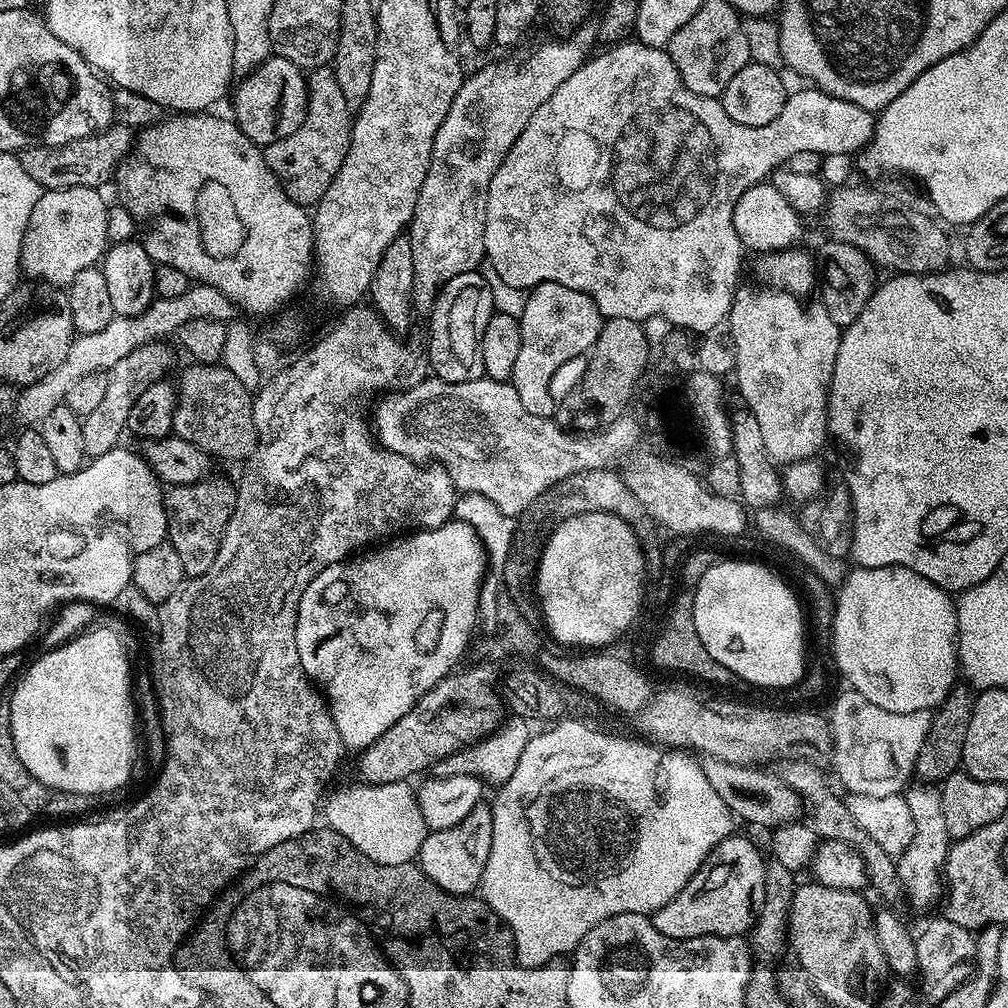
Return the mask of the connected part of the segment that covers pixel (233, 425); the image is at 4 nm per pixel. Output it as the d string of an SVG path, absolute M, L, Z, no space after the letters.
M192 362L189 365L180 376L176 409L172 415L172 432L186 438L186 442L194 442L194 446L198 446L217 461L247 460L258 443L249 392L220 362L215 364Z

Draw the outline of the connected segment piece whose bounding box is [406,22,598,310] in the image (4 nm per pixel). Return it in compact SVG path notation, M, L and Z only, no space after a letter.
M585 22L569 32L572 33L564 41L548 40L538 45L525 60L496 60L478 69L473 76L471 73L460 85L442 126L438 126L432 147L432 161L414 206L412 223L406 232L414 250L414 304L417 309L431 309L440 289L450 282L450 278L463 272L475 272L481 267L485 259L484 227L490 178L494 178L498 166L502 166L506 154L510 154L522 130L526 130L530 118L534 118L534 110L538 110L538 106L542 106L542 102L546 102L546 98L550 98L550 94L554 94L554 90L558 90L558 86L562 86L562 82L566 82L574 70L584 65L593 51L592 43L595 45L598 40L598 28L592 22Z

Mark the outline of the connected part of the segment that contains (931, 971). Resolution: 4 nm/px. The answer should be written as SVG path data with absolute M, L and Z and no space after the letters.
M937 915L937 920L932 920L920 934L915 937L917 950L917 966L918 979L920 978L920 988L918 984L918 992L925 1001L935 1002L946 999L950 994L954 994L954 990L958 990L958 986L962 986L962 982L966 982L972 973L976 970L976 936L973 929L958 926L958 922L950 922L947 916Z

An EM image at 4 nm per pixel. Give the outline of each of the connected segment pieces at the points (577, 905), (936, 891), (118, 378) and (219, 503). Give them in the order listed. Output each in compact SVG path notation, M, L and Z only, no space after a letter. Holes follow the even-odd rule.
M561 719L545 727L548 728L545 732L537 731L533 735L526 750L522 750L522 758L518 758L518 766L514 766L514 774L510 774L505 784L499 785L497 792L500 793L497 794L496 801L491 801L490 804L494 830L490 842L490 858L486 858L486 870L480 879L479 891L484 903L512 933L514 954L519 960L519 967L524 970L540 970L553 957L564 958L560 956L567 957L575 953L581 938L606 918L614 918L627 912L651 914L664 908L666 902L670 902L670 898L682 891L686 882L690 882L694 873L703 866L714 846L718 846L718 842L722 842L734 832L731 810L726 806L726 802L722 802L722 798L718 798L714 786L706 782L706 774L695 759L691 760L691 755L661 750L638 738L627 740L624 736L607 736L580 720L568 719Z
M936 786L909 787L903 793L906 806L914 818L914 838L910 846L896 860L896 879L900 881L903 899L916 908L928 908L942 896L942 873L948 857L950 837L946 830L946 817L942 815L940 788ZM940 896L940 897L939 897Z
M153 342L137 346L130 354L120 358L114 366L106 372L108 381L102 403L91 414L82 418L82 438L85 442L85 457L101 456L117 447L121 443L120 435L125 435L130 410L134 402L151 384L161 381L168 367L172 364L172 352L167 343Z
M199 480L190 486L169 487L164 493L164 509L168 515L167 543L178 554L185 577L201 576L214 568L214 558L220 549L230 514L236 505L233 481Z

